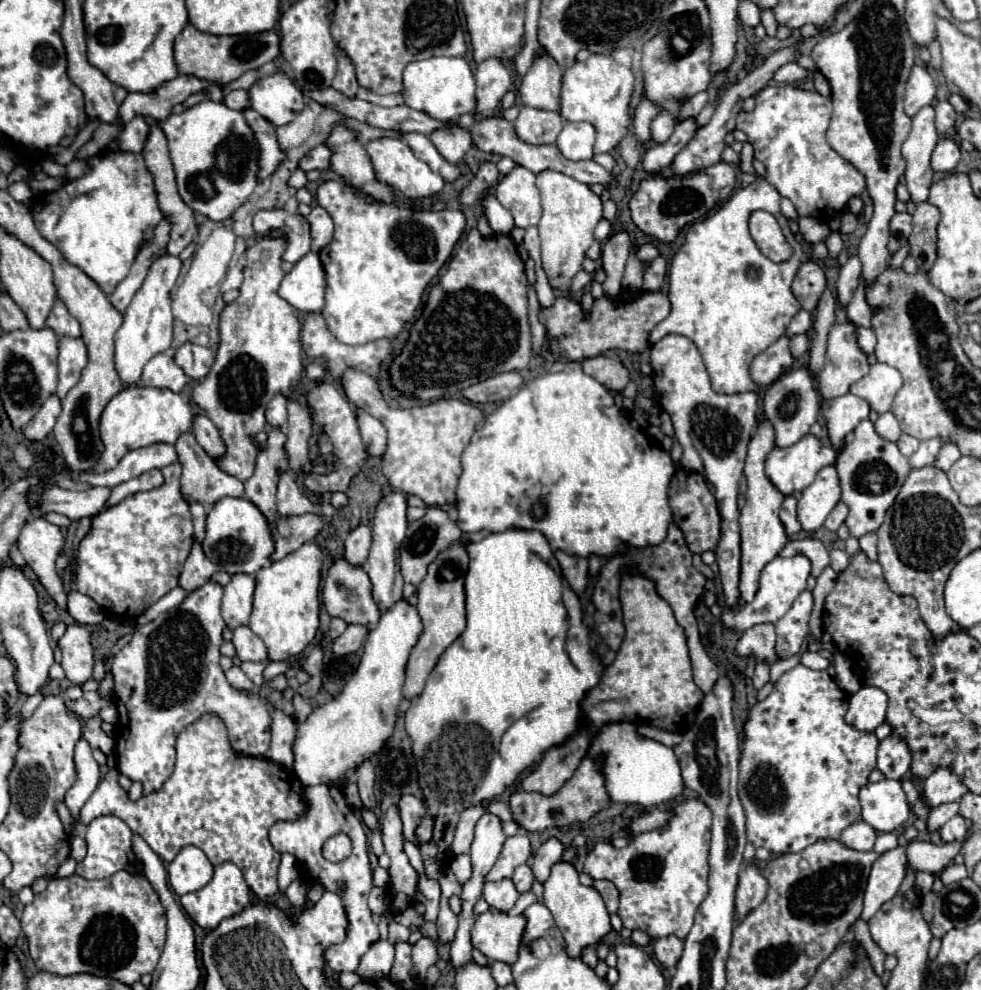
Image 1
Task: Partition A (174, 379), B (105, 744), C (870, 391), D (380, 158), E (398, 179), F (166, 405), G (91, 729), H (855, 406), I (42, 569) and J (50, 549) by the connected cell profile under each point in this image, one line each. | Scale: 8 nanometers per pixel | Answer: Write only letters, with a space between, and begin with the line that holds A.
A
B G
C
D E
F
H
I J

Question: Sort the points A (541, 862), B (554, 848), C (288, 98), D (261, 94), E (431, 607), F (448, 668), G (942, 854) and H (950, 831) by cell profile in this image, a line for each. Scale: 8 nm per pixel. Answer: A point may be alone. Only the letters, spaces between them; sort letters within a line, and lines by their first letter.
A B
C D
E
F
G
H

